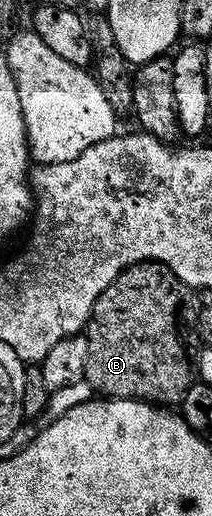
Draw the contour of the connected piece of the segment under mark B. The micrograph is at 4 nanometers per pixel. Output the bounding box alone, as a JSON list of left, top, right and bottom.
[84,262,194,408]

